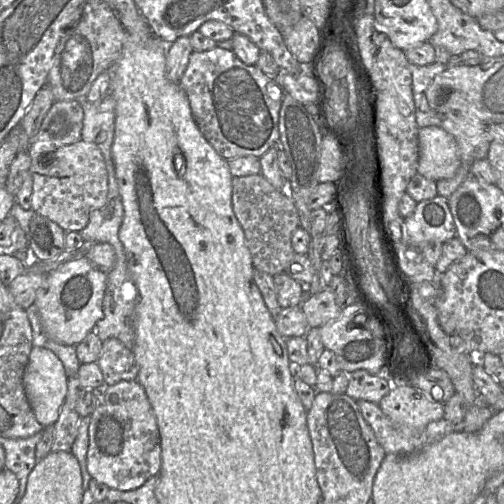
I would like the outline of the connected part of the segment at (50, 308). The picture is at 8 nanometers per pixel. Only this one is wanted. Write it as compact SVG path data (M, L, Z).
M87 257L65 262L65 264L47 274L44 283L36 292L34 301L47 336L60 344L76 346L80 343L104 316L102 301L106 283L107 274L93 267Z

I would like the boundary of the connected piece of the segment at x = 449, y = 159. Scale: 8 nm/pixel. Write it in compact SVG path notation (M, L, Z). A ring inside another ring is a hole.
M436 126L418 131L419 159L417 172L427 179L438 181L453 178L461 166L455 138Z

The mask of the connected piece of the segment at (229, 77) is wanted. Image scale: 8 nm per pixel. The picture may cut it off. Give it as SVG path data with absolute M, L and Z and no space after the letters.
M219 47L204 52L192 51L188 65L179 81L180 87L188 97L193 118L201 133L216 152L226 160L245 156L260 158L271 147L278 145L282 100L274 100L269 96L267 88L273 83L271 77L264 74L256 65L246 65L232 50Z

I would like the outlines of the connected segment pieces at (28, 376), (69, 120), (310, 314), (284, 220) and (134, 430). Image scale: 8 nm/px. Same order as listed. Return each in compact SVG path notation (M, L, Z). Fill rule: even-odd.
M34 346L31 349L23 376L26 396L37 421L43 426L53 426L67 395L68 376L60 359L49 349Z
M54 101L38 133L31 139L28 155L37 164L58 148L82 140L84 111L79 101Z
M329 290L311 295L301 309L310 328L320 327L336 319L342 310L336 303L334 293Z
M261 173L233 177L232 185L233 211L243 228L254 268L273 277L283 273L295 254L292 235L300 225L292 198L276 189Z
M122 380L101 389L99 402L91 414L87 470L92 479L121 491L135 490L149 478L158 475L161 468L160 434L155 414L145 390L137 380Z

